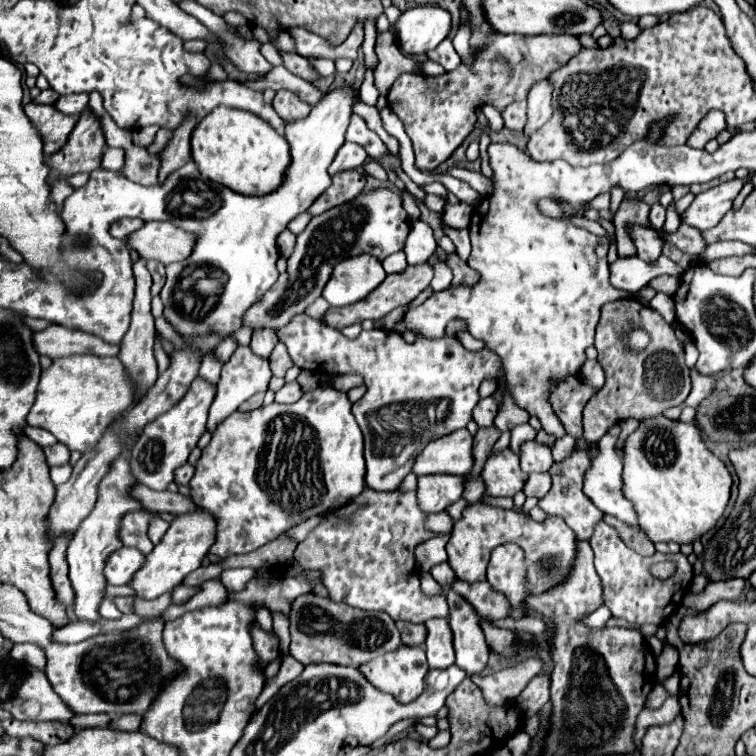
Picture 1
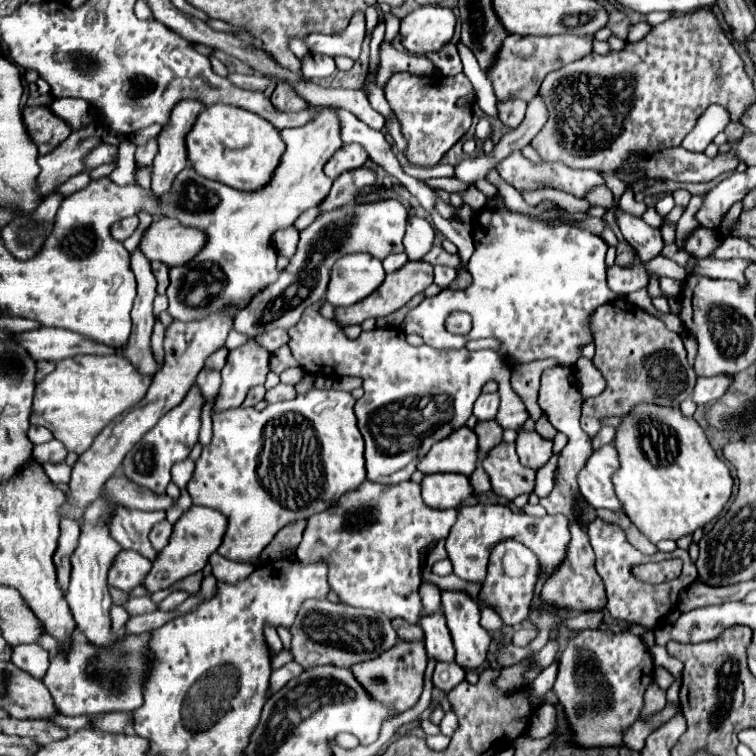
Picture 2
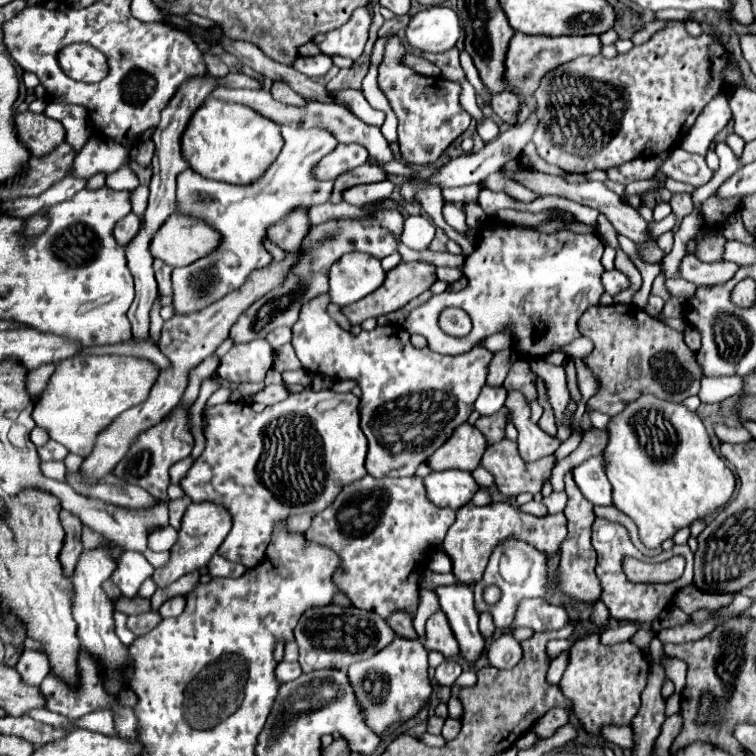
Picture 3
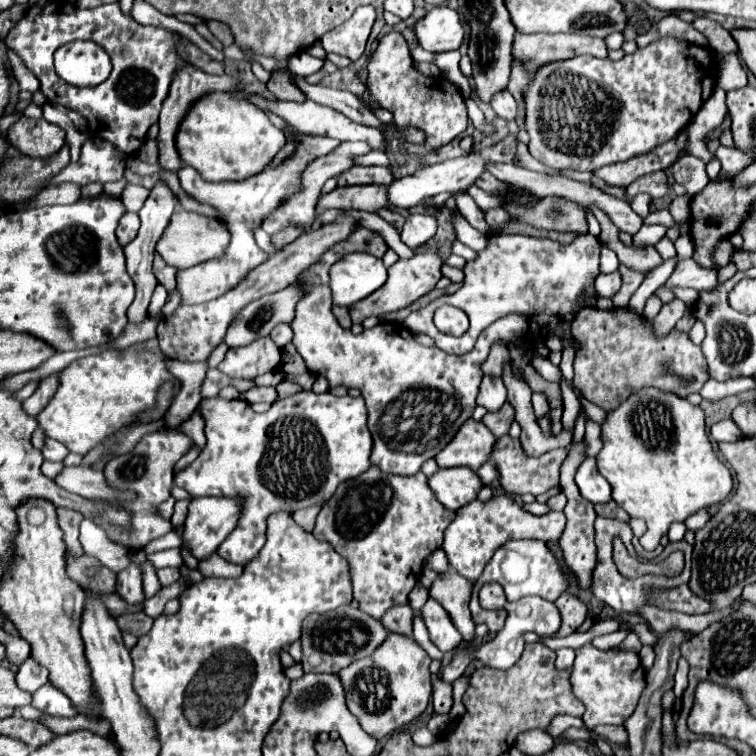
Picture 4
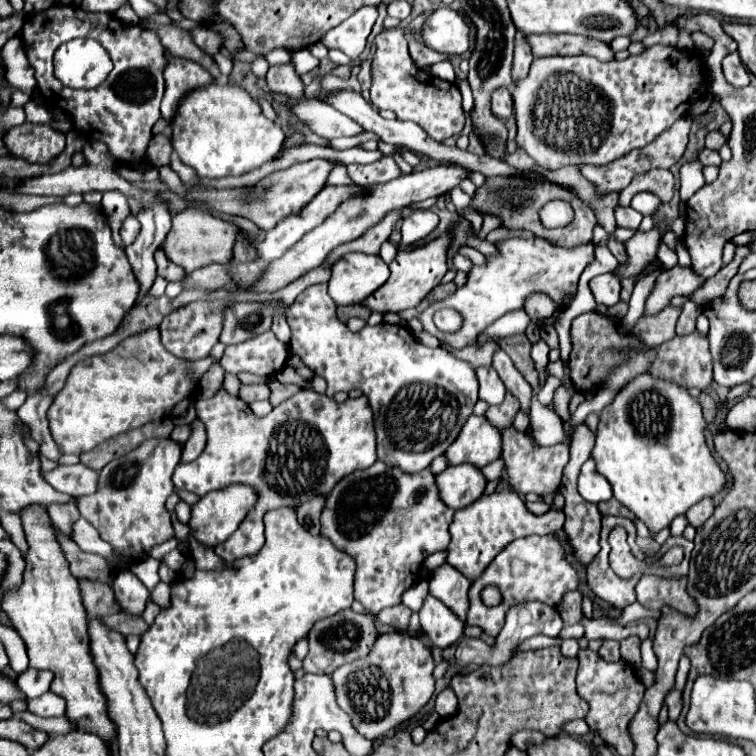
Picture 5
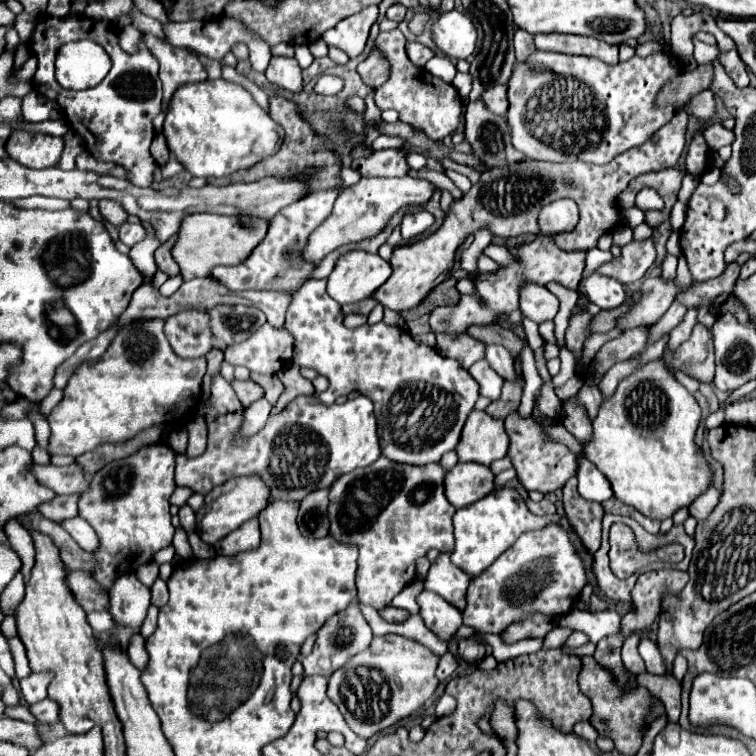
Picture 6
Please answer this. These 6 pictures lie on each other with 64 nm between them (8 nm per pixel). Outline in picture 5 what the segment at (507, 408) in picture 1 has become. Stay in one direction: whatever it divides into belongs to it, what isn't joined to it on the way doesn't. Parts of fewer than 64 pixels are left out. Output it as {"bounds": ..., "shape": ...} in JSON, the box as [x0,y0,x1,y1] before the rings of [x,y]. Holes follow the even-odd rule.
{"bounds":[288,284,531,472],"shape":[[[314,284],[306,288],[288,310],[288,324],[292,328],[292,350],[304,360],[304,364],[328,382],[326,394],[332,396],[340,390],[362,390],[374,412],[376,448],[378,460],[388,468],[400,468],[404,472],[424,470],[436,456],[442,456],[446,448],[456,440],[464,422],[472,414],[478,400],[478,378],[470,362],[460,360],[444,348],[428,348],[420,344],[408,326],[380,322],[376,326],[364,326],[360,332],[350,332],[336,316],[336,304],[330,298],[326,284]],[[521,309],[508,314],[504,314],[502,318],[498,318],[494,324],[490,324],[480,336],[480,344],[486,344],[486,342],[498,342],[506,336],[512,336],[512,334],[522,334],[525,333],[527,326],[531,322],[527,313]]]}

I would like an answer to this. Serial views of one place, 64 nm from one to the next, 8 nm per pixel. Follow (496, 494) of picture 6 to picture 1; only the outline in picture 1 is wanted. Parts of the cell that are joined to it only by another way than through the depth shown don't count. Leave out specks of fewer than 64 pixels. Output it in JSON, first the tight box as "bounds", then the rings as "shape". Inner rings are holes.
{"bounds":[446,504,578,596],"shape":[[[472,504],[462,510],[462,518],[452,526],[450,540],[446,544],[448,564],[456,576],[464,582],[486,580],[486,566],[492,550],[498,544],[514,542],[524,550],[526,562],[526,592],[530,596],[540,596],[558,584],[566,582],[570,576],[572,564],[578,556],[574,532],[560,520],[560,516],[548,516],[544,522],[534,522],[530,516],[516,514],[514,510],[504,510],[496,506]]]}

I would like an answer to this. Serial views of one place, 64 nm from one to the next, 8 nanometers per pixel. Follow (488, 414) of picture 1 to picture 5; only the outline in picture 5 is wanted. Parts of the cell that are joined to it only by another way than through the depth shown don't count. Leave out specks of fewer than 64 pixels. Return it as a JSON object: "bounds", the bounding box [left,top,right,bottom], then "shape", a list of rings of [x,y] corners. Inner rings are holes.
{"bounds":[476,368,506,406],"shape":[[[478,368],[476,372],[480,380],[480,400],[488,402],[490,406],[498,406],[506,396],[506,388],[500,376],[496,376],[494,368]]]}

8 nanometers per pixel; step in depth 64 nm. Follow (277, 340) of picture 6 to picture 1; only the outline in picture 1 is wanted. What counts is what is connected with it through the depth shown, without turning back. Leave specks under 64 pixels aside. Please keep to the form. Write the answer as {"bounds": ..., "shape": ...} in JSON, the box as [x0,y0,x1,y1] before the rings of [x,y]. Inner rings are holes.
{"bounds":[206,346,272,434],"shape":[[[238,346],[236,352],[232,354],[232,358],[230,358],[230,360],[224,364],[224,368],[222,368],[222,376],[220,376],[220,382],[218,382],[216,400],[212,402],[206,430],[208,430],[210,434],[214,434],[214,430],[216,430],[232,412],[236,412],[242,402],[246,402],[250,396],[254,396],[254,394],[258,394],[258,392],[266,392],[266,390],[268,390],[268,384],[270,384],[270,378],[272,378],[272,370],[270,370],[270,366],[268,366],[268,360],[252,354],[248,346]]]}

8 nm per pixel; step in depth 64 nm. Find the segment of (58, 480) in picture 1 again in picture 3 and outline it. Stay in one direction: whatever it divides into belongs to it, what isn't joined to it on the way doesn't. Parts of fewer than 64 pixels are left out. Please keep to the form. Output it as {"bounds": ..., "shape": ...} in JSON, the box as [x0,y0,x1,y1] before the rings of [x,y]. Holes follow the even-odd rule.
{"bounds":[40,462,68,480],"shape":[[[42,462],[40,468],[42,468],[44,476],[48,476],[48,478],[54,478],[54,480],[66,480],[68,470],[66,470],[64,462]]]}

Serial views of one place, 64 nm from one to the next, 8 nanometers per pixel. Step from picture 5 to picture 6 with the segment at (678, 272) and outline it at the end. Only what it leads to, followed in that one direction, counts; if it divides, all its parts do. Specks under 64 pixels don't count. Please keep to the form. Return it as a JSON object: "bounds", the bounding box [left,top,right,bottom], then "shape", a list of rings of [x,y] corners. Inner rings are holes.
{"bounds":[618,278,682,328],"shape":[[[646,278],[642,282],[642,300],[638,304],[630,304],[628,314],[618,322],[618,326],[634,328],[640,324],[656,324],[680,292],[682,288],[676,284],[676,278]]]}

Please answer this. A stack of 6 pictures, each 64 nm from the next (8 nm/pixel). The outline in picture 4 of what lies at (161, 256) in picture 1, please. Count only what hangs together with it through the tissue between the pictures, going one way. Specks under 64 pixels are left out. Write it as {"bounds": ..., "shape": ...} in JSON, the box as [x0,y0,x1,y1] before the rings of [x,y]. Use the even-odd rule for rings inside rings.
{"bounds":[156,210,228,270],"shape":[[[176,210],[172,214],[172,220],[168,224],[168,228],[164,230],[162,238],[156,244],[156,252],[174,268],[182,270],[182,268],[190,268],[200,264],[202,260],[210,260],[216,256],[224,254],[224,248],[228,246],[228,230],[216,220],[216,218],[208,218],[208,216],[200,216],[196,212],[188,212],[188,210]]]}

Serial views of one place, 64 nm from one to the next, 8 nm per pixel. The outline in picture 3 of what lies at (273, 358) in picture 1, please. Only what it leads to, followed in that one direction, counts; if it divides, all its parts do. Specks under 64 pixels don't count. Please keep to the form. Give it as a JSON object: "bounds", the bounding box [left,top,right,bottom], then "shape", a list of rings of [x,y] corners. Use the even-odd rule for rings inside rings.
{"bounds":[274,344,302,372],"shape":[[[284,344],[276,350],[276,358],[274,358],[274,370],[278,372],[284,372],[284,370],[300,370],[302,364],[300,360],[296,360],[296,354],[294,354],[294,348],[290,344]]]}

